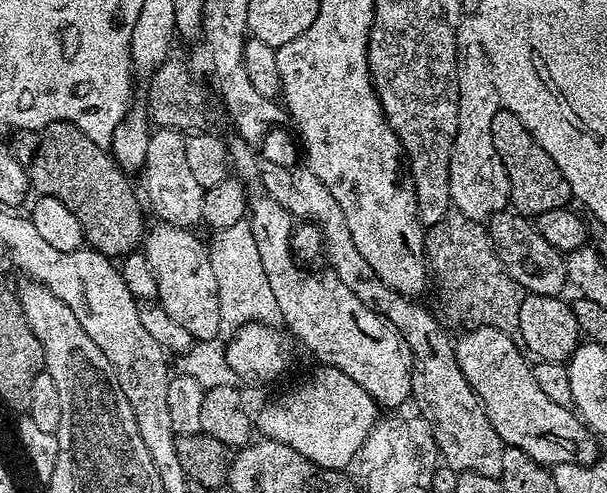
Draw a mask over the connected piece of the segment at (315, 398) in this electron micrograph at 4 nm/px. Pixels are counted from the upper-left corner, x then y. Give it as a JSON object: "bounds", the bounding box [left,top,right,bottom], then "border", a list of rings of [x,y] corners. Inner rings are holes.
{"bounds":[256,364,380,470],"border":[[[323,364],[317,368],[307,381],[280,394],[256,413],[256,429],[263,438],[283,441],[320,467],[345,470],[346,464],[357,458],[370,429],[379,420],[380,409],[368,391],[348,379],[344,371]]]}

